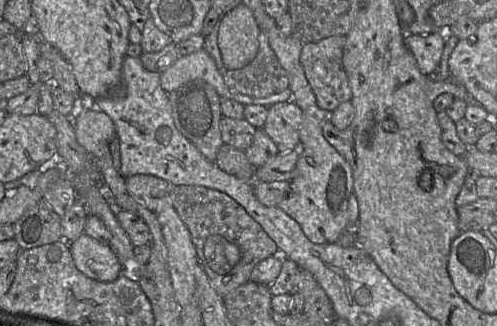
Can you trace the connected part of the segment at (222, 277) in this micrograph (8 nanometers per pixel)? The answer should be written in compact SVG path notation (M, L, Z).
M197 185L172 186L170 197L173 207L187 226L195 246L199 265L208 276L211 286L223 298L237 287L249 282L253 268L262 260L279 255L276 243L247 211L227 194Z

